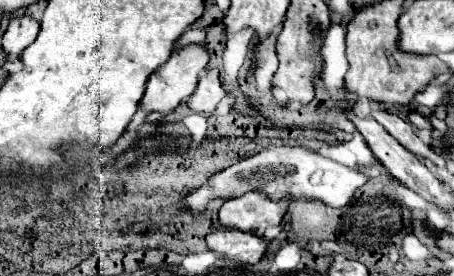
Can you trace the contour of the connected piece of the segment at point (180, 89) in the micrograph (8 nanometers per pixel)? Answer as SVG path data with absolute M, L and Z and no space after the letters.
M190 44L178 52L172 52L172 56L168 58L166 64L162 64L160 68L156 68L156 72L152 72L152 76L148 78L146 82L146 92L140 100L140 108L146 112L146 114L152 114L152 112L160 112L160 114L170 114L176 110L176 106L186 100L194 90L196 90L196 84L198 84L198 74L200 70L204 70L208 64L208 52L200 46L200 44Z

